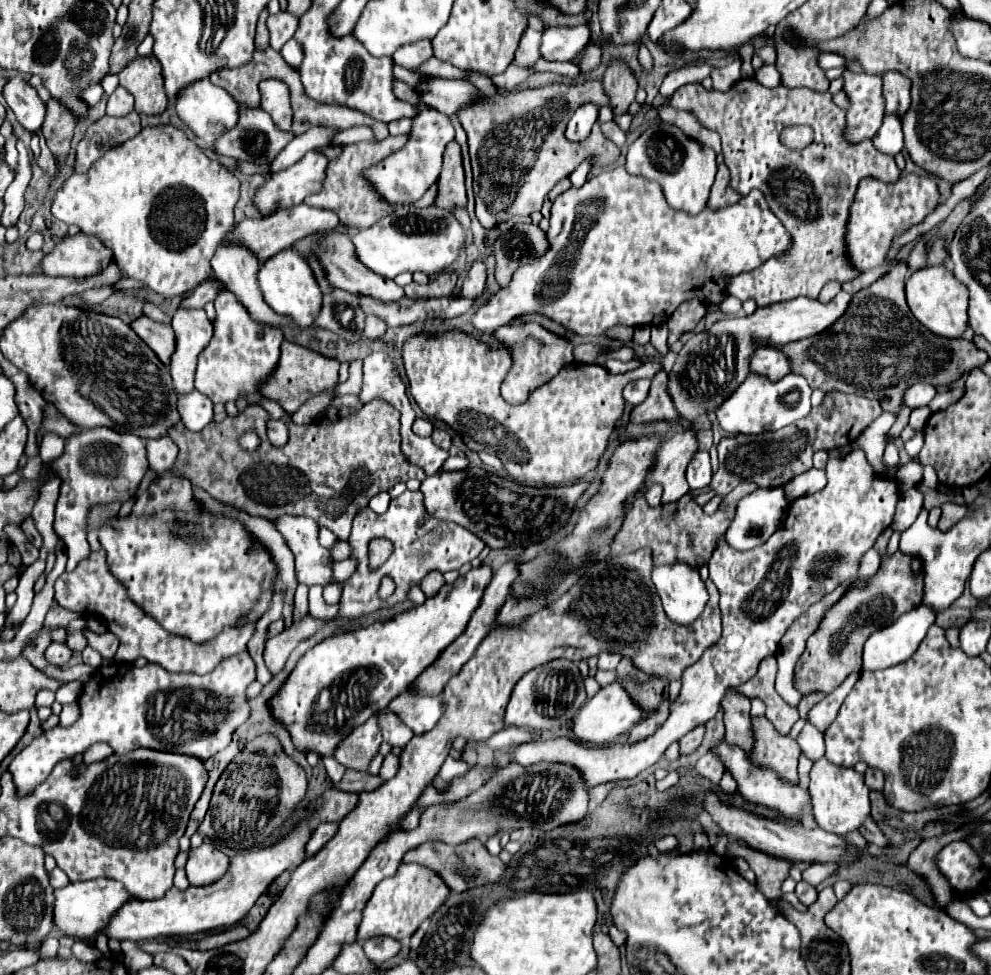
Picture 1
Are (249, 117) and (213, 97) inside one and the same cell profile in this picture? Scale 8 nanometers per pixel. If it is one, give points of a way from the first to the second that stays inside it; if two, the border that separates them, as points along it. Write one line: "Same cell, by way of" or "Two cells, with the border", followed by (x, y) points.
Two cells, with the border (215, 154), (215, 145), (221, 138), (221, 135), (228, 133), (228, 130), (235, 129), (236, 124), (238, 124), (240, 105)

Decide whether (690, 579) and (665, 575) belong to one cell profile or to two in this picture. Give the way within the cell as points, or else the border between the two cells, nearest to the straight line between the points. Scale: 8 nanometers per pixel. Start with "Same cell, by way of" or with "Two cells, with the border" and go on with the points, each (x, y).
Same cell, by way of (678, 577)

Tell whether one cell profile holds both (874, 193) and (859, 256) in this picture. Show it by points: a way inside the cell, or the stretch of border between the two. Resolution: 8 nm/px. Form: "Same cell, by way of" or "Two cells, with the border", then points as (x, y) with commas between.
Same cell, by way of (870, 233), (857, 253)

